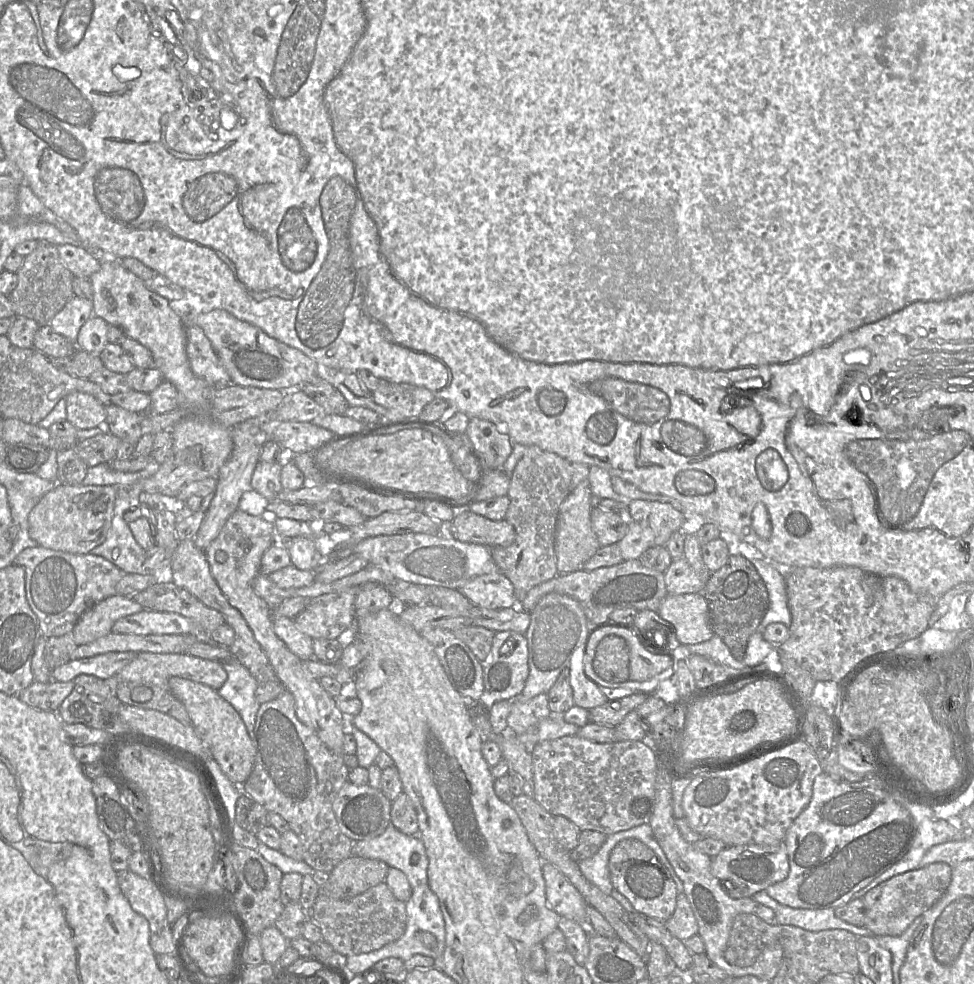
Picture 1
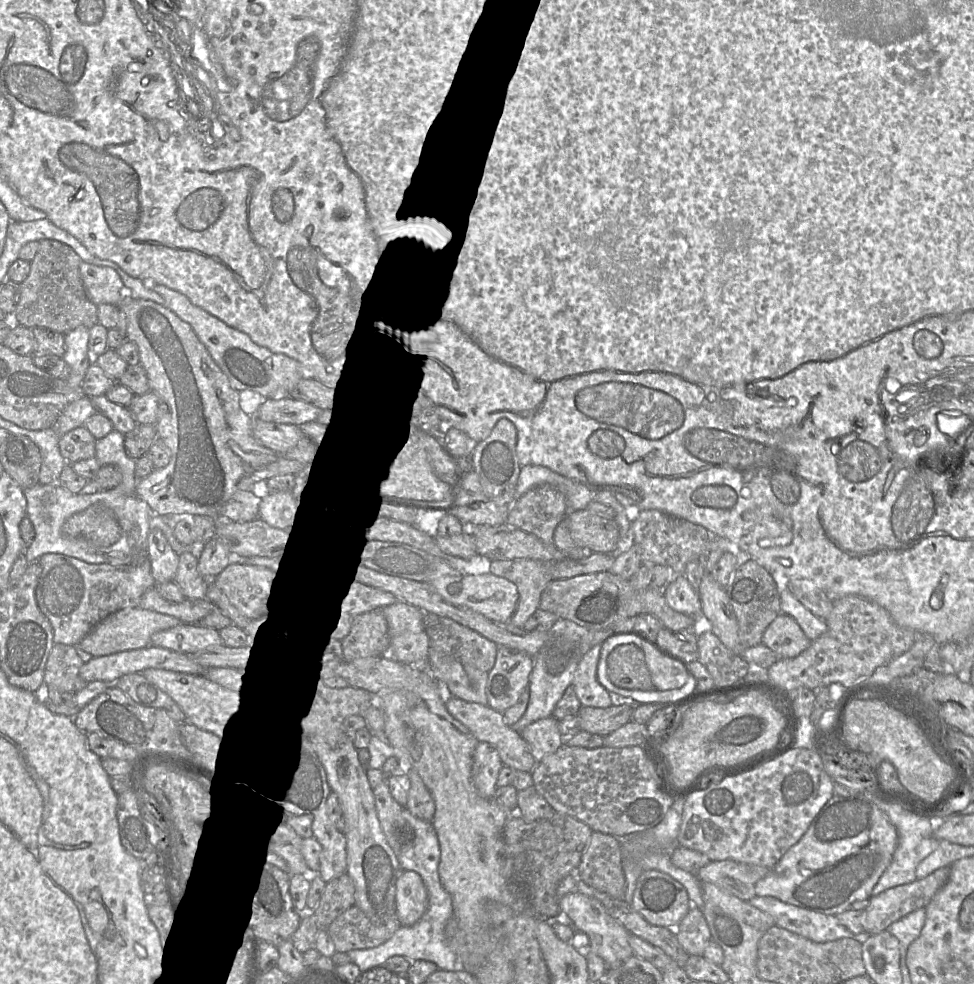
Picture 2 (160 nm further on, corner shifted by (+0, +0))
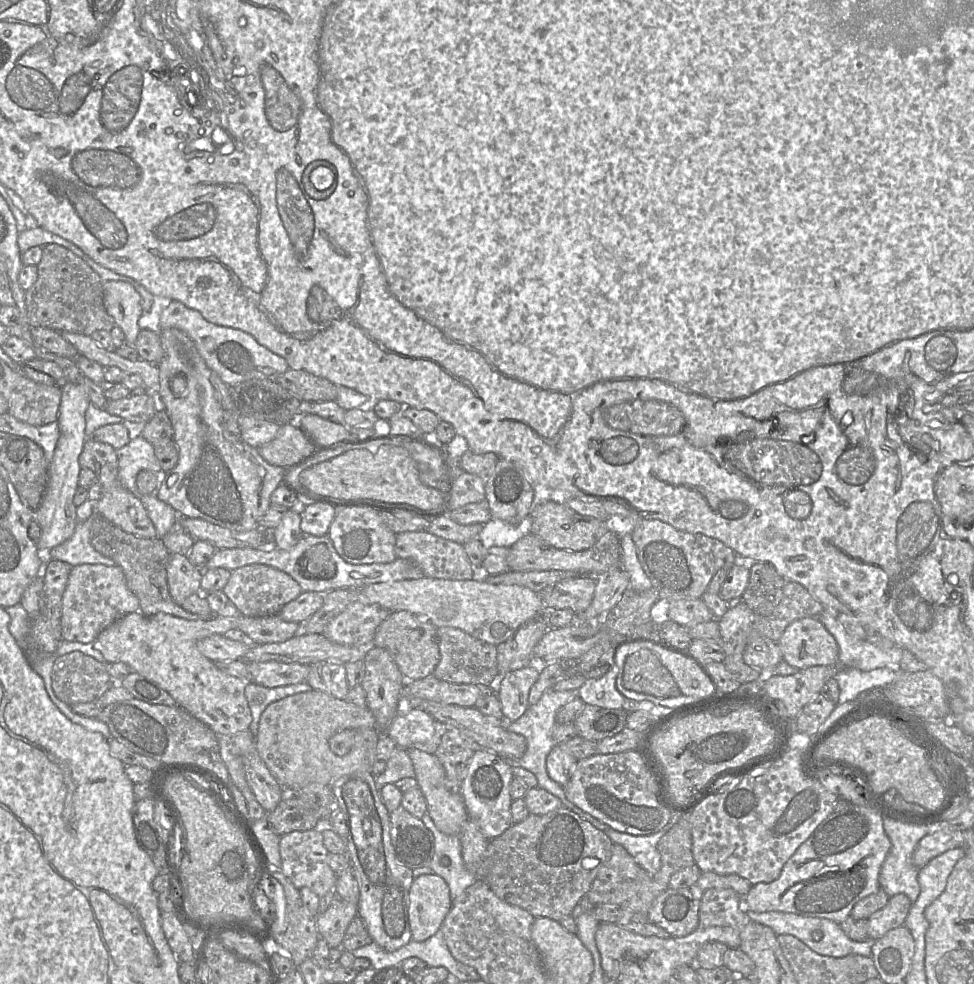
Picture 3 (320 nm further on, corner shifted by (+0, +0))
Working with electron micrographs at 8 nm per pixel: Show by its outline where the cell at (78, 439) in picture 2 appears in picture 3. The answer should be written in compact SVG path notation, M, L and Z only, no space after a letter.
M86 439L83 450L78 458L81 468L91 469L102 487L102 497L96 503L95 511L109 522L140 538L155 538L156 530L141 501L134 494L124 488L118 478L118 458L116 449L110 444Z

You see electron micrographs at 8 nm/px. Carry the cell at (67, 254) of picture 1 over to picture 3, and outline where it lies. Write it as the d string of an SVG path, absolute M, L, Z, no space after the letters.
M113 280L103 283L103 293L107 313L124 333L126 345L134 346L141 330L138 325L143 314L141 296L128 282Z

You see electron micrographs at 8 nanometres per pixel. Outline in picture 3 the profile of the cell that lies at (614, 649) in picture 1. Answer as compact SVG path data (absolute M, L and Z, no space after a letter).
M645 648L627 657L622 683L628 690L657 698L673 698L682 695L669 670L655 653Z

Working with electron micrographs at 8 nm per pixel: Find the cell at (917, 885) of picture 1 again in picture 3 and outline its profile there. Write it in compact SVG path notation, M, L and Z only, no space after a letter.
M899 893L891 896L882 909L867 919L868 938L878 940L889 930L903 926L911 906L907 895Z

